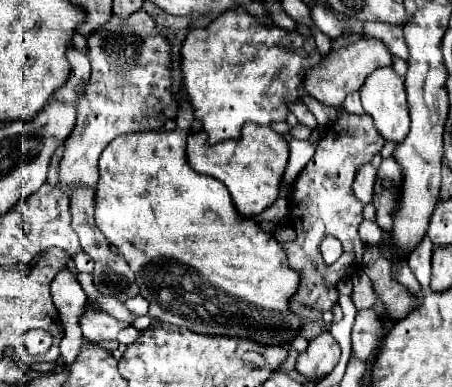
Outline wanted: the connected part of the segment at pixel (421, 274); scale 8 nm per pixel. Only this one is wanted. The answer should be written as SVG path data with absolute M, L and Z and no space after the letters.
M423 238L411 254L407 254L407 264L413 270L415 278L419 280L423 290L429 290L429 278L431 278L431 254L433 254L433 244L429 238Z

